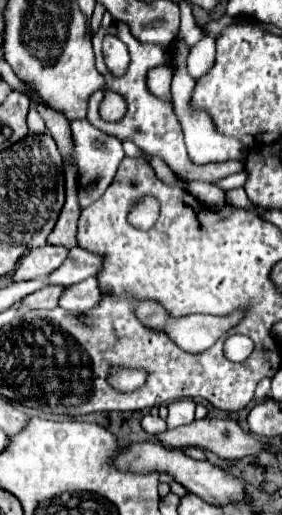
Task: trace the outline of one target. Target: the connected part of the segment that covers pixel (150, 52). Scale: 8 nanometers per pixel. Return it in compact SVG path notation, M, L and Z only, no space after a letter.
M114 22L106 32L118 36L126 46L128 46L128 52L130 52L130 64L128 64L128 70L122 74L122 76L114 76L106 62L104 62L104 56L102 56L102 36L104 36L104 30L96 32L94 38L92 38L92 44L94 44L94 54L96 54L96 68L98 72L106 78L106 86L108 90L112 92L118 92L124 100L126 100L126 114L124 118L116 120L116 122L106 122L100 118L100 104L104 100L104 92L96 92L92 98L90 98L90 108L88 108L88 120L96 126L96 128L102 128L104 132L116 136L118 140L132 140L140 150L148 152L150 156L162 156L164 162L180 176L184 178L192 178L192 180L202 180L202 182L210 182L210 184L216 184L220 180L224 180L226 176L234 174L234 172L242 172L244 170L244 164L242 160L228 160L226 162L206 164L206 166L196 166L196 164L190 164L188 156L186 156L186 146L184 146L184 136L182 136L182 126L178 124L178 118L172 110L170 104L166 102L160 102L158 98L150 96L148 94L148 88L146 88L146 72L152 68L152 66L158 66L162 62L166 62L170 58L170 52L168 50L162 50L158 46L152 46L152 44L142 44L138 40L134 40L134 36L130 36L130 30L126 28L126 24L122 22Z

